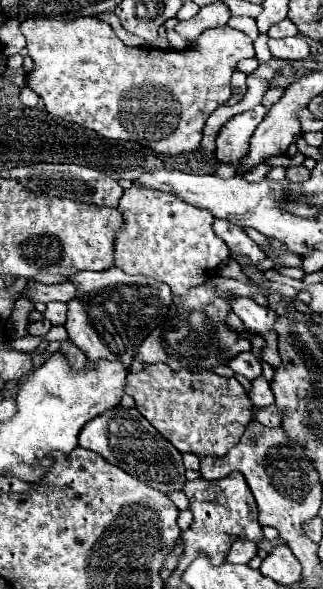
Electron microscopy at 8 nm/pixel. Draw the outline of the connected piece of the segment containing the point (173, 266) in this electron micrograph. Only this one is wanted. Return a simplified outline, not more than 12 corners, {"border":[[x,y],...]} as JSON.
{"border":[[131,186],[115,266],[175,296],[217,274],[213,214]]}

